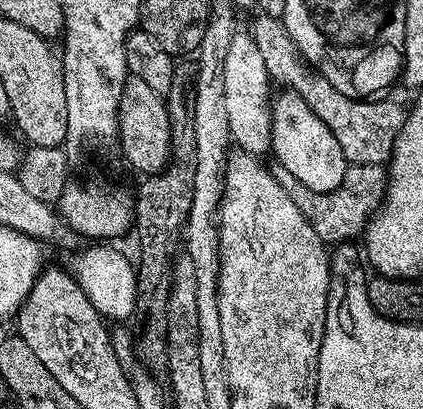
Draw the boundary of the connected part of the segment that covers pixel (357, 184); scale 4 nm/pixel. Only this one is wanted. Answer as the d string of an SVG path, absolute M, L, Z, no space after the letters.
M273 162L270 170L272 175L290 193L290 197L302 210L302 215L310 221L311 228L326 245L339 245L355 240L363 234L368 220L384 202L388 193L388 172L381 165L350 165L342 177L342 185L338 189L330 189L326 193L314 193L314 189L306 189L294 173L290 173L280 163Z

